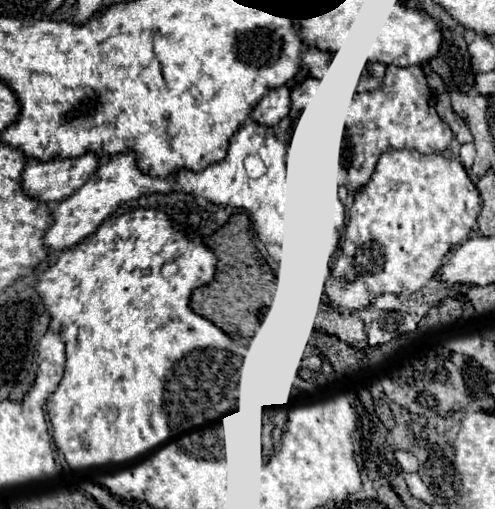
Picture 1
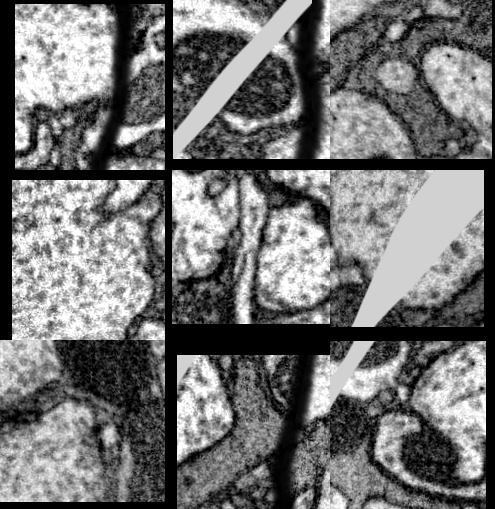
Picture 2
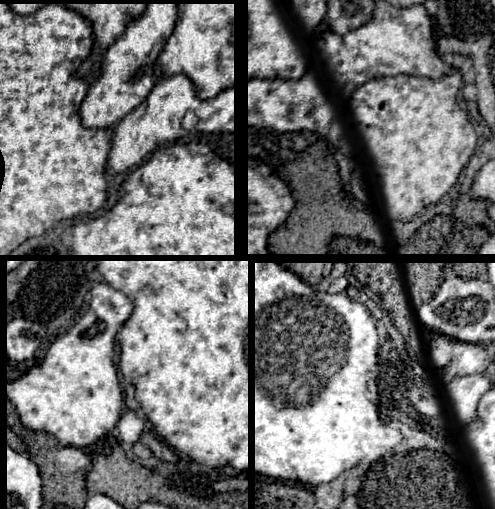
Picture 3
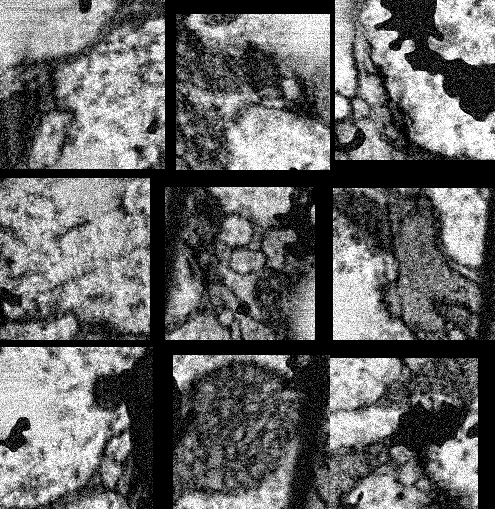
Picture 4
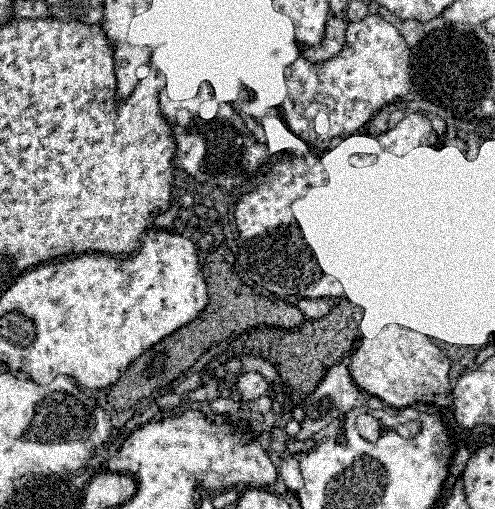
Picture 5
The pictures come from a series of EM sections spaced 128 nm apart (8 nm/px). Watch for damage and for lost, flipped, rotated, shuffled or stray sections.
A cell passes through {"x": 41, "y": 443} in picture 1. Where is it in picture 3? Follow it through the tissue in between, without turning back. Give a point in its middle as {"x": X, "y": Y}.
{"x": 74, "y": 395}

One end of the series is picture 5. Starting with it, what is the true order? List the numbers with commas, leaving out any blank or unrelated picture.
5, 2, 3, 1, 4

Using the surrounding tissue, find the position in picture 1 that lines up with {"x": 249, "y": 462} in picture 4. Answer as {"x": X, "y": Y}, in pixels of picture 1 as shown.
{"x": 270, "y": 437}

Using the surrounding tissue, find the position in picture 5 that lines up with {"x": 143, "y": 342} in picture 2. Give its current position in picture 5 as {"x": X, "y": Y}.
{"x": 485, "y": 48}

